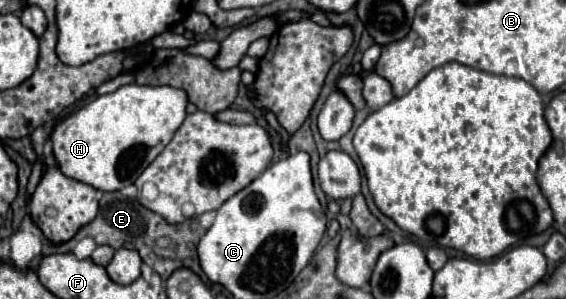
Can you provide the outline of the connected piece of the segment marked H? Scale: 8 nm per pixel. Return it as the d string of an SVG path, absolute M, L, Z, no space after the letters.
M123 85L113 93L101 95L91 103L83 105L71 117L61 121L53 133L53 155L57 159L63 175L87 183L99 191L119 191L125 185L133 185L133 181L143 173L143 169L165 149L165 145L173 139L175 131L185 119L187 93L175 87L149 87L149 85Z

